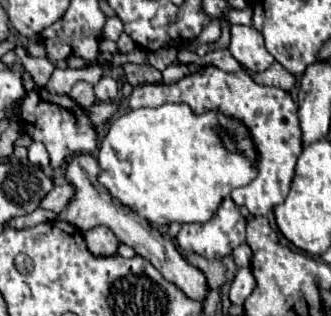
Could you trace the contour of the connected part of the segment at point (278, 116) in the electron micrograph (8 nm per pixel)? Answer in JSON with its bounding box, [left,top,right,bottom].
[127,66,303,216]

